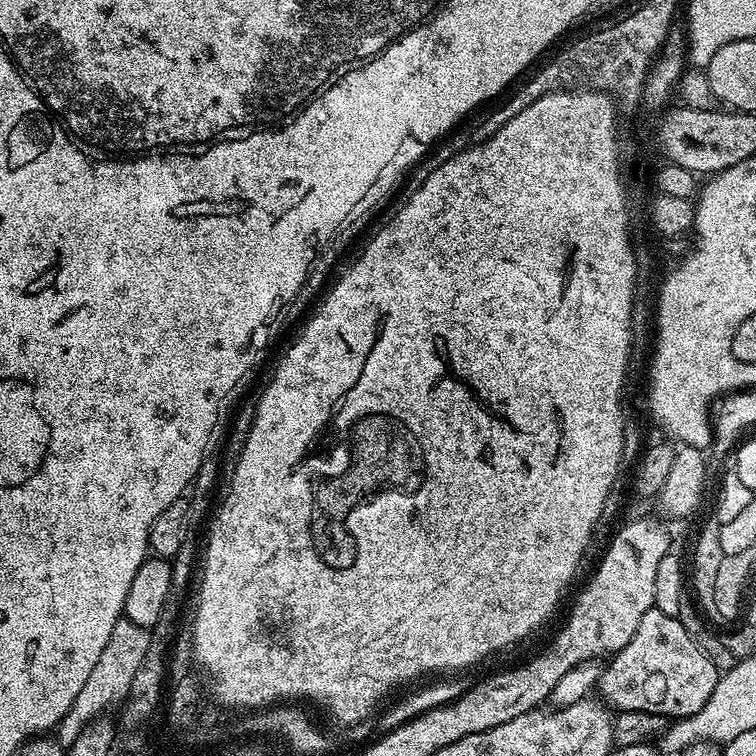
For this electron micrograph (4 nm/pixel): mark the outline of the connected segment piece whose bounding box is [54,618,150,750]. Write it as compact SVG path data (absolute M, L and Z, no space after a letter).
M122 618L116 623L110 634L110 642L106 642L106 650L102 650L102 658L98 658L94 670L90 670L90 678L86 678L86 686L82 686L78 698L74 698L74 706L66 710L66 718L62 718L62 722L54 729L56 739L65 750L78 738L78 734L82 734L82 730L86 730L91 720L112 710L108 708L115 709L128 695L130 682L134 682L134 674L138 666L142 666L142 658L148 656L148 636L149 629L134 626L134 622Z

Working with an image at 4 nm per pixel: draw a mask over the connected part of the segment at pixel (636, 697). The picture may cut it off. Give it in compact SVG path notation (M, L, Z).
M654 606L642 614L634 638L603 665L598 696L609 709L617 713L642 711L675 721L698 714L706 705L722 672L696 645L682 621L680 616L662 614Z

